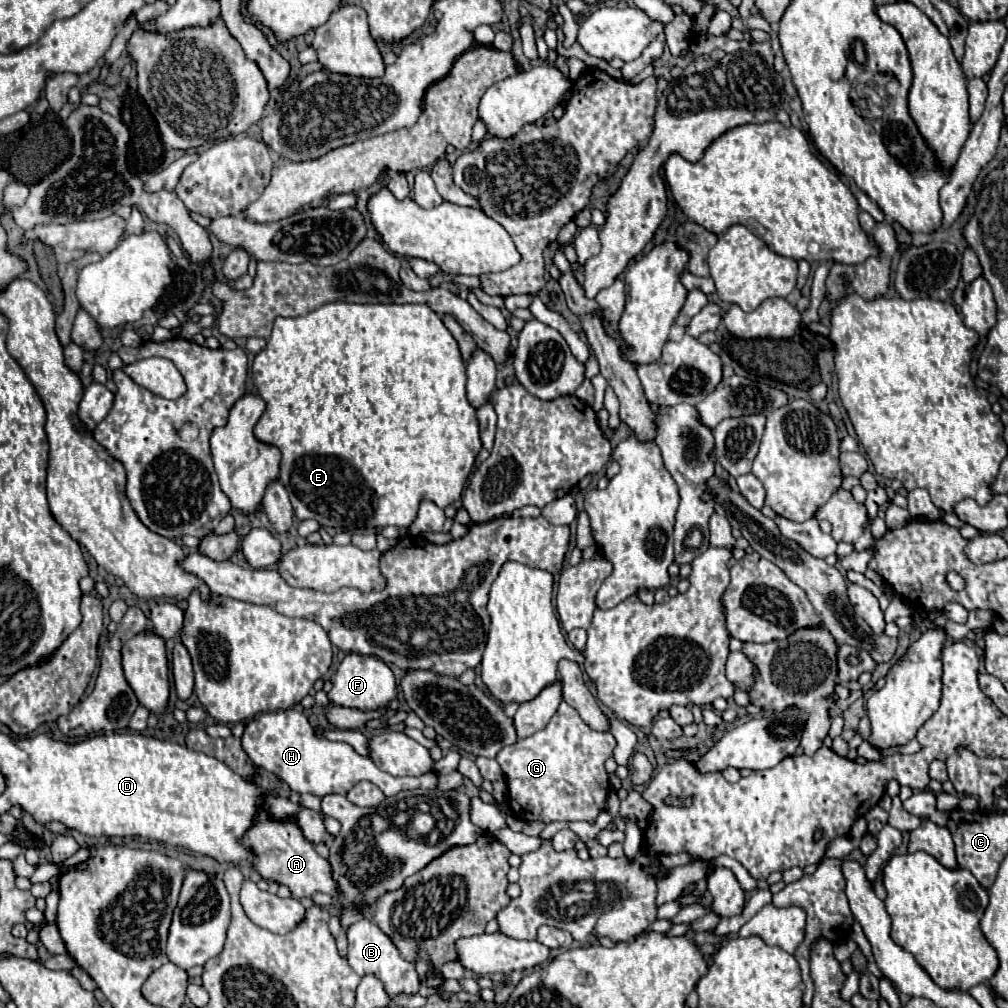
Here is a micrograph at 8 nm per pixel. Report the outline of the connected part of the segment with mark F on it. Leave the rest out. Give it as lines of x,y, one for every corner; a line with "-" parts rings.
347,654
335,672
333,688
327,696
329,696
329,702
335,706
357,708
357,710
377,710
397,696
397,684
391,668
383,660
375,656

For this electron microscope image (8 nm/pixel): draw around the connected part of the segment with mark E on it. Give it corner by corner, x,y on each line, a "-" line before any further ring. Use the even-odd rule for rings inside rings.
331,302
299,318
277,318
273,324
273,334
267,340
267,348
259,352
253,360
251,376
259,396
267,402
267,410
255,424
255,436
261,442
273,444
281,450
279,480
287,488
295,516
299,520
313,518
325,528
337,528
349,534
369,534
369,530
377,530
383,526
397,526
401,532
399,538
403,538
409,534
409,528
415,522
419,504
423,500
431,500
439,508
445,508
461,500
461,492
473,470
475,458
483,446
479,438
479,420
477,420
477,410
467,400
465,362
461,358
457,340
443,326
439,314
427,308
427,304

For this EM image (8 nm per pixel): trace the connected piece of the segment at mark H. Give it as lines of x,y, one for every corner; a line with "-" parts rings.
283,710
283,712
269,712
255,716
251,722
245,724
243,732
243,750
251,758
257,768
277,774
293,792
311,792
315,796
325,796
329,792
347,794
359,780
369,780
381,788
385,796
395,796
401,790
415,790
415,788
435,788
437,774
423,774
423,776
405,776
395,778
375,766
371,758
357,754
345,742
329,742
325,738
317,738
313,734
307,716
299,710

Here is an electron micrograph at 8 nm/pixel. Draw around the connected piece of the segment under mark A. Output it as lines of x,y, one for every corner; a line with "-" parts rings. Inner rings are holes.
259,812
257,822
249,828
241,842
255,852
255,870
265,880
285,884
295,898
311,898
315,892
325,892
333,898
339,898
339,886
331,876
331,864
315,852
295,822
273,822
265,812

